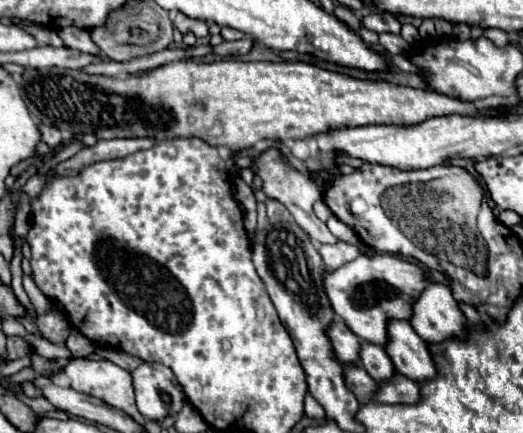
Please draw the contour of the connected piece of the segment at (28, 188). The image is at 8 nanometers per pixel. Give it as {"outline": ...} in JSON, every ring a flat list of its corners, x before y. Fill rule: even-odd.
{"outline":[[35,174,35,176,31,176,29,180,27,180,27,184,21,188,21,190,25,190,31,198,35,198,39,192,41,192,41,188,43,188,43,184,47,182,47,178,45,176,41,176,41,174]]}

